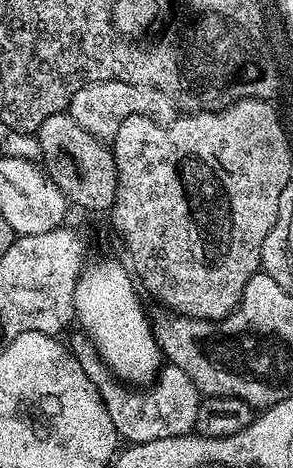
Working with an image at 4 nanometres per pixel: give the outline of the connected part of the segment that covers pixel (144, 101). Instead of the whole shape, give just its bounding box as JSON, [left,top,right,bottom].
[67,80,179,140]

